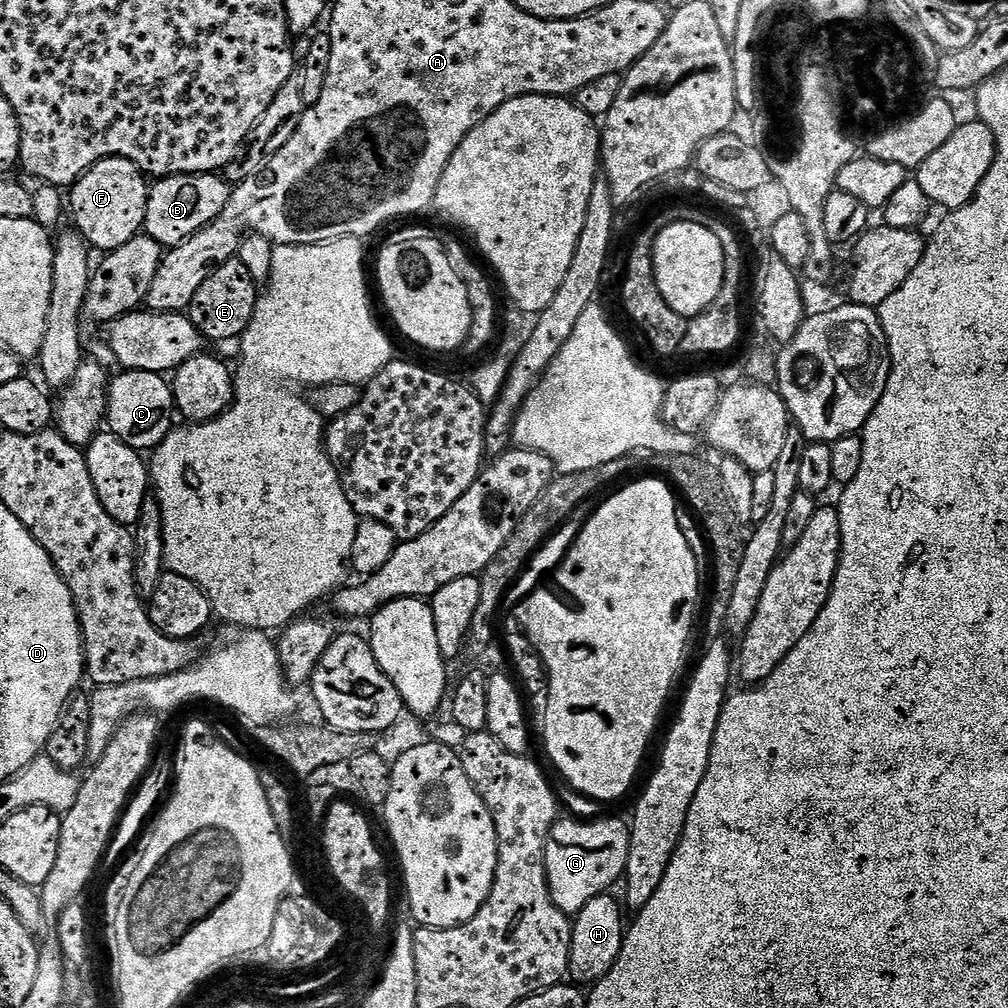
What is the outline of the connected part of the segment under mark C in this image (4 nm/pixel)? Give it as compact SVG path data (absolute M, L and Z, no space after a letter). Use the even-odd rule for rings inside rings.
M127 370L119 373L121 376L113 375L108 386L108 415L106 417L107 427L122 442L126 442L137 450L155 450L164 439L172 432L174 421L172 416L177 415L176 400L172 396L171 383L159 372L130 372Z

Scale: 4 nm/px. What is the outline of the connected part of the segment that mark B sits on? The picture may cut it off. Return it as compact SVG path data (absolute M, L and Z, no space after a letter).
M220 174L166 176L157 179L148 189L143 231L165 249L174 248L177 244L186 242L186 238L202 230L210 222L214 222L218 214L222 214L229 191L229 181Z

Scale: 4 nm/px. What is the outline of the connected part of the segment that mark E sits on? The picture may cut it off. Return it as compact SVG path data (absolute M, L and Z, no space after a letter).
M238 258L227 260L206 282L202 282L198 294L188 307L187 316L194 322L194 326L204 336L205 341L232 340L239 341L243 336L246 326L250 326L250 318L256 309L258 299L258 281L242 266Z

